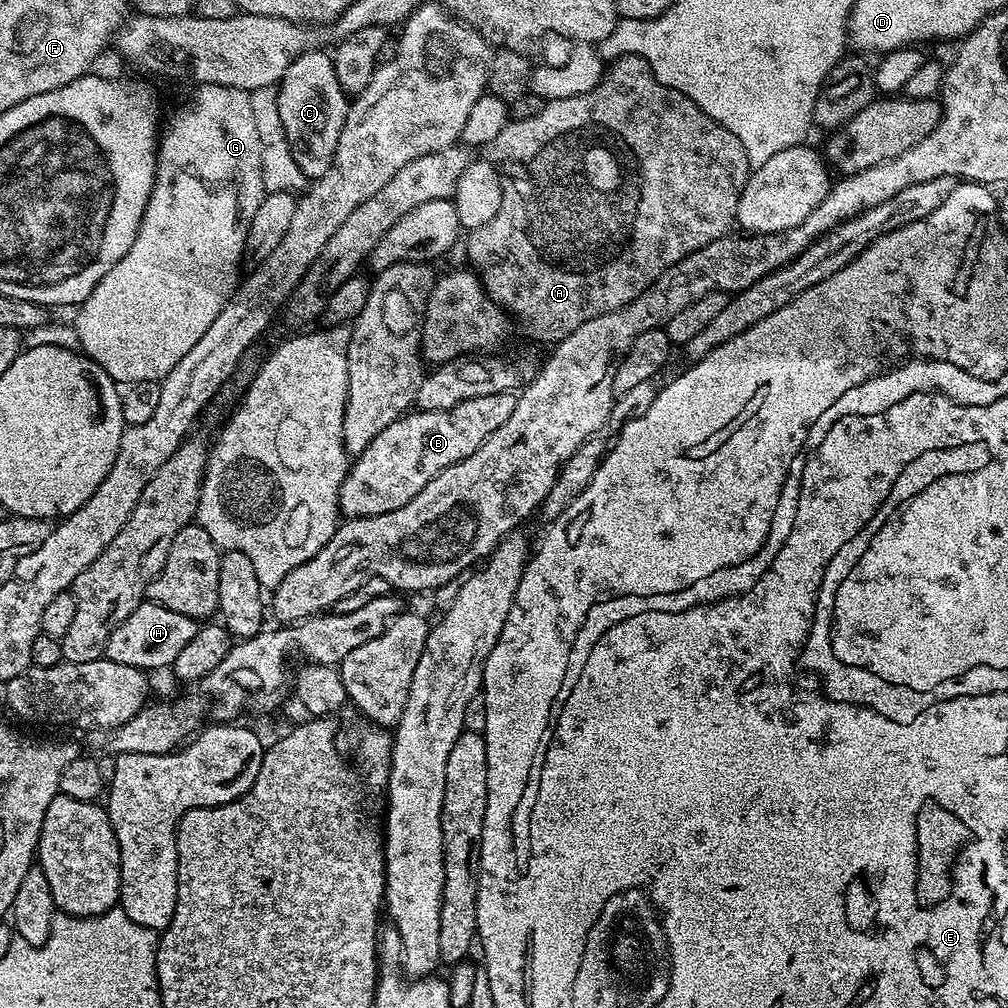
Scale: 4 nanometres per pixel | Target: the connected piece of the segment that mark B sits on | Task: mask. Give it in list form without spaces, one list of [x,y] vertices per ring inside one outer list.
[[[516,392],[486,394],[482,398],[466,398],[450,410],[433,412],[409,410],[394,422],[390,422],[390,426],[386,426],[386,430],[381,430],[378,438],[374,438],[374,442],[370,442],[370,446],[366,446],[366,450],[362,450],[362,454],[355,457],[348,473],[344,475],[344,481],[340,487],[341,517],[390,514],[406,506],[406,502],[410,502],[410,498],[414,498],[414,494],[418,494],[422,486],[426,486],[426,482],[430,482],[439,472],[446,470],[446,466],[454,466],[454,462],[462,462],[462,458],[470,458],[470,454],[474,454],[474,450],[478,450],[478,446],[482,446],[482,442],[486,442],[486,438],[490,438],[490,434],[494,434],[498,426],[504,425],[506,418],[514,414],[516,397]]]

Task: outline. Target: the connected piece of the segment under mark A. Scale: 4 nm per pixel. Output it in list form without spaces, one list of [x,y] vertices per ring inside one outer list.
[[[619,56],[611,61],[598,86],[594,86],[594,90],[586,90],[586,94],[547,101],[532,118],[509,119],[502,134],[494,138],[490,152],[491,159],[500,170],[502,206],[498,206],[498,214],[494,214],[486,226],[478,226],[467,233],[468,260],[473,264],[469,265],[478,273],[480,283],[499,308],[503,308],[509,317],[517,316],[534,339],[551,342],[565,340],[578,330],[578,326],[626,306],[659,276],[666,274],[670,266],[682,262],[682,258],[694,254],[694,250],[729,235],[731,228],[728,227],[733,227],[736,219],[738,198],[742,198],[742,190],[750,175],[746,146],[742,146],[726,126],[714,122],[697,104],[690,102],[686,94],[658,82],[646,61],[637,56]]]

